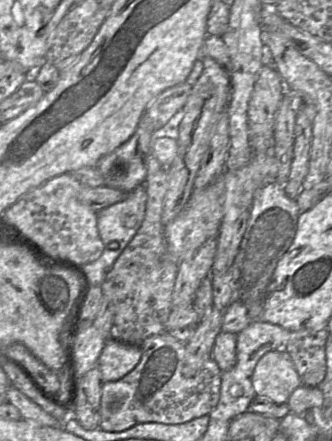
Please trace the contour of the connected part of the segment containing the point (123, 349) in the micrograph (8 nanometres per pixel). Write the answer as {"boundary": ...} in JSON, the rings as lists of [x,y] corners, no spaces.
{"boundary":[[[108,338],[98,362],[103,383],[123,378],[139,364],[141,358],[140,345]]]}

